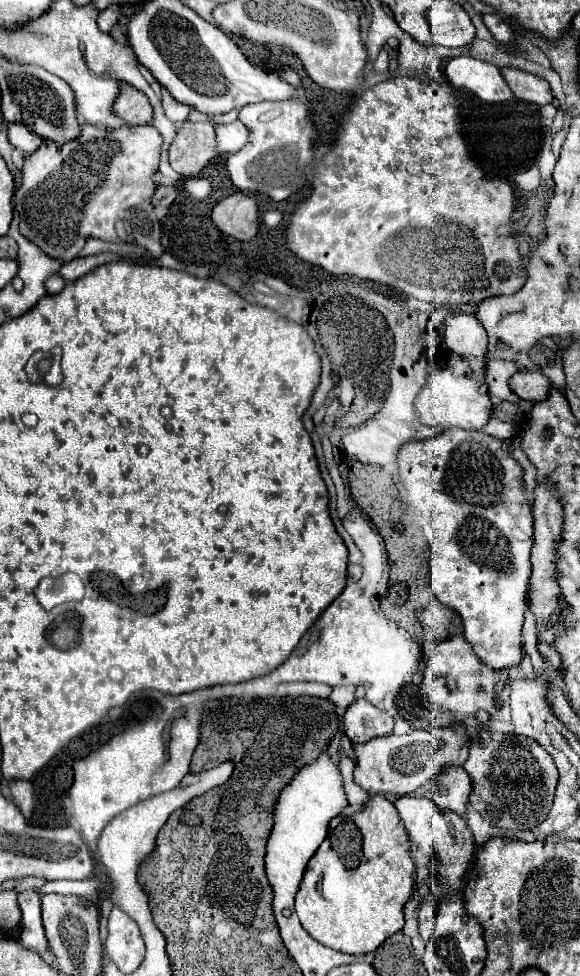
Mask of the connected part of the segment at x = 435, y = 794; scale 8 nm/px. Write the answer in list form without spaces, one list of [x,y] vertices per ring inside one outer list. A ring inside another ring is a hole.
[[[457,766],[443,770],[435,778],[435,788],[429,792],[429,796],[441,810],[451,810],[457,812],[461,818],[467,818],[467,802],[471,790],[473,786],[469,774],[461,766]],[[441,786],[445,788],[445,794],[441,792]]]

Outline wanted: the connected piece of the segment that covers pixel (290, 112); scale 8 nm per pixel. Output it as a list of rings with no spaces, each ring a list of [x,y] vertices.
[[[259,102],[239,110],[239,120],[249,130],[249,142],[225,162],[227,176],[239,192],[259,192],[275,202],[289,198],[309,180],[313,160],[315,128],[305,104],[285,102]]]

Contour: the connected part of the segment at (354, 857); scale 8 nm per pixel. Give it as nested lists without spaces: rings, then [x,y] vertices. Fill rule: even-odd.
[[[373,794],[361,812],[331,820],[327,834],[317,856],[323,862],[327,860],[327,870],[337,870],[337,876],[321,886],[317,882],[303,882],[295,898],[297,916],[317,942],[333,950],[345,954],[373,952],[405,924],[403,908],[413,894],[415,872],[407,830],[395,806],[385,796]],[[331,834],[339,834],[339,854],[331,844]]]

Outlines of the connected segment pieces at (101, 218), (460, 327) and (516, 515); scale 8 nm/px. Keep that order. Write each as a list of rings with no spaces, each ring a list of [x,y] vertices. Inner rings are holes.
[[[81,124],[79,140],[73,140],[73,144],[57,146],[49,140],[43,140],[37,152],[33,152],[31,156],[23,156],[21,184],[15,188],[13,194],[15,212],[19,212],[21,234],[29,242],[39,246],[47,256],[71,262],[75,256],[79,256],[87,238],[113,240],[117,236],[115,222],[121,220],[125,232],[121,234],[121,240],[137,242],[147,248],[147,254],[159,258],[163,254],[163,246],[159,242],[161,222],[155,216],[153,206],[149,204],[155,192],[155,182],[151,176],[157,172],[159,148],[161,136],[151,126],[123,126],[117,130],[99,130],[91,124]]]
[[[453,314],[445,322],[445,346],[461,356],[467,358],[471,372],[485,376],[487,372],[487,332],[475,314]]]
[[[451,428],[445,430],[443,434],[439,434],[435,440],[423,440],[423,442],[407,442],[401,446],[399,450],[399,480],[401,480],[401,500],[403,504],[419,518],[423,534],[429,542],[431,548],[431,586],[435,596],[449,608],[453,608],[455,612],[459,612],[461,620],[463,620],[463,630],[465,630],[465,638],[471,642],[475,654],[489,664],[491,668],[499,670],[499,668],[507,668],[513,664],[521,662],[521,646],[523,646],[523,638],[521,638],[521,628],[523,628],[523,612],[525,612],[525,594],[527,594],[527,580],[531,576],[531,548],[533,548],[533,510],[529,508],[529,504],[525,502],[525,494],[523,494],[523,478],[521,478],[521,466],[513,460],[513,456],[509,454],[509,450],[505,448],[505,444],[493,436],[487,436],[483,432],[471,432],[471,430],[459,430],[459,428]]]

